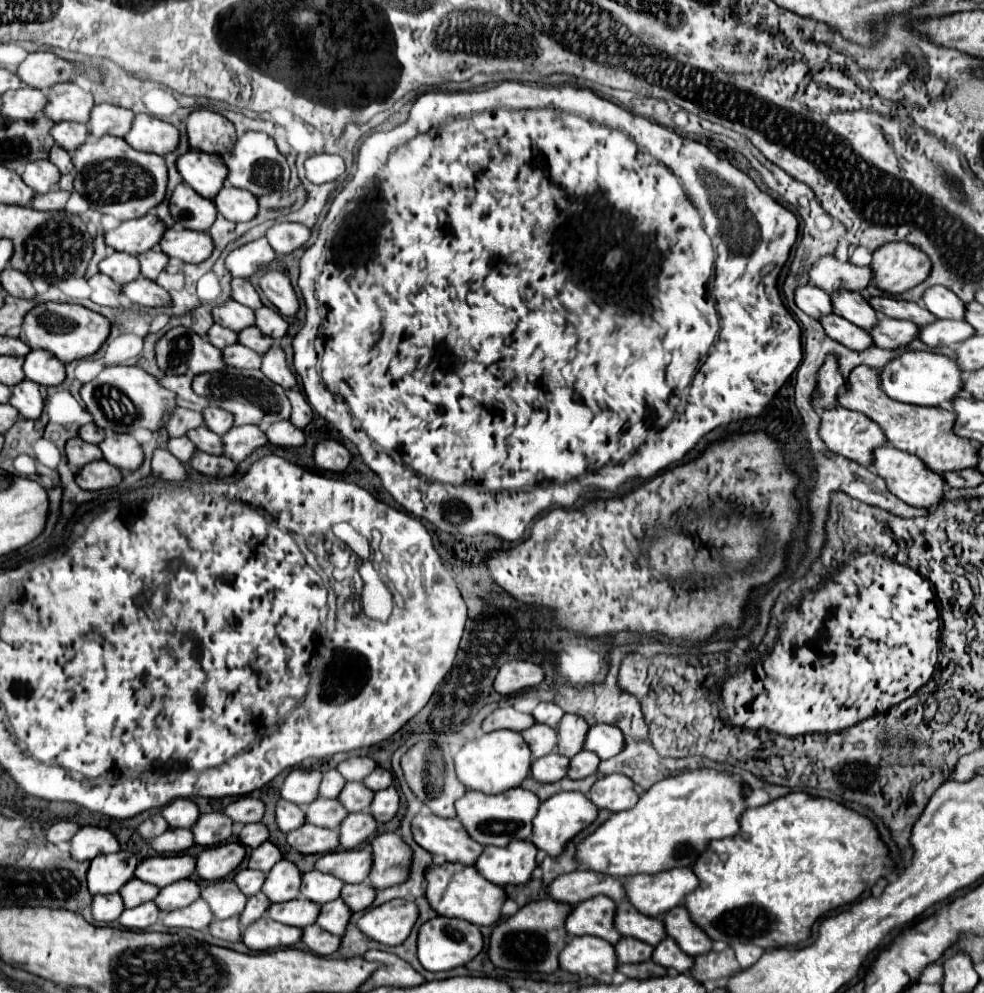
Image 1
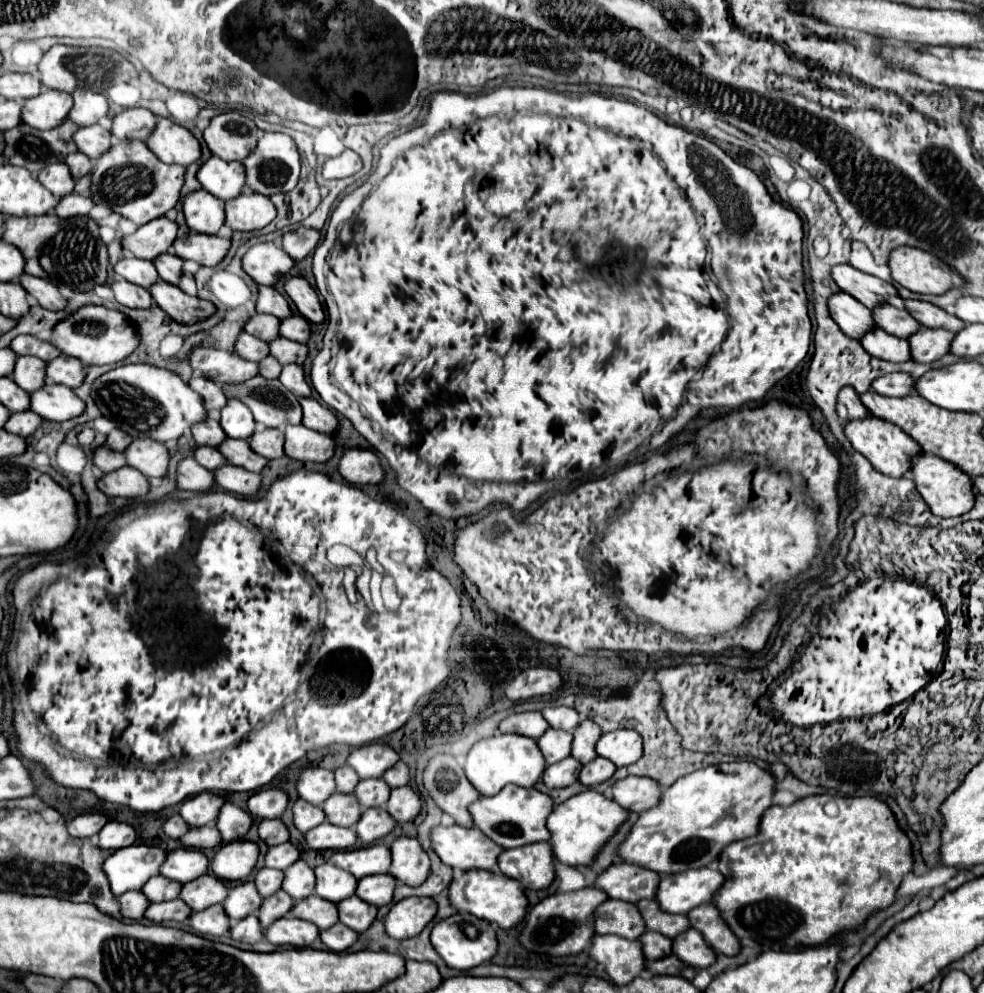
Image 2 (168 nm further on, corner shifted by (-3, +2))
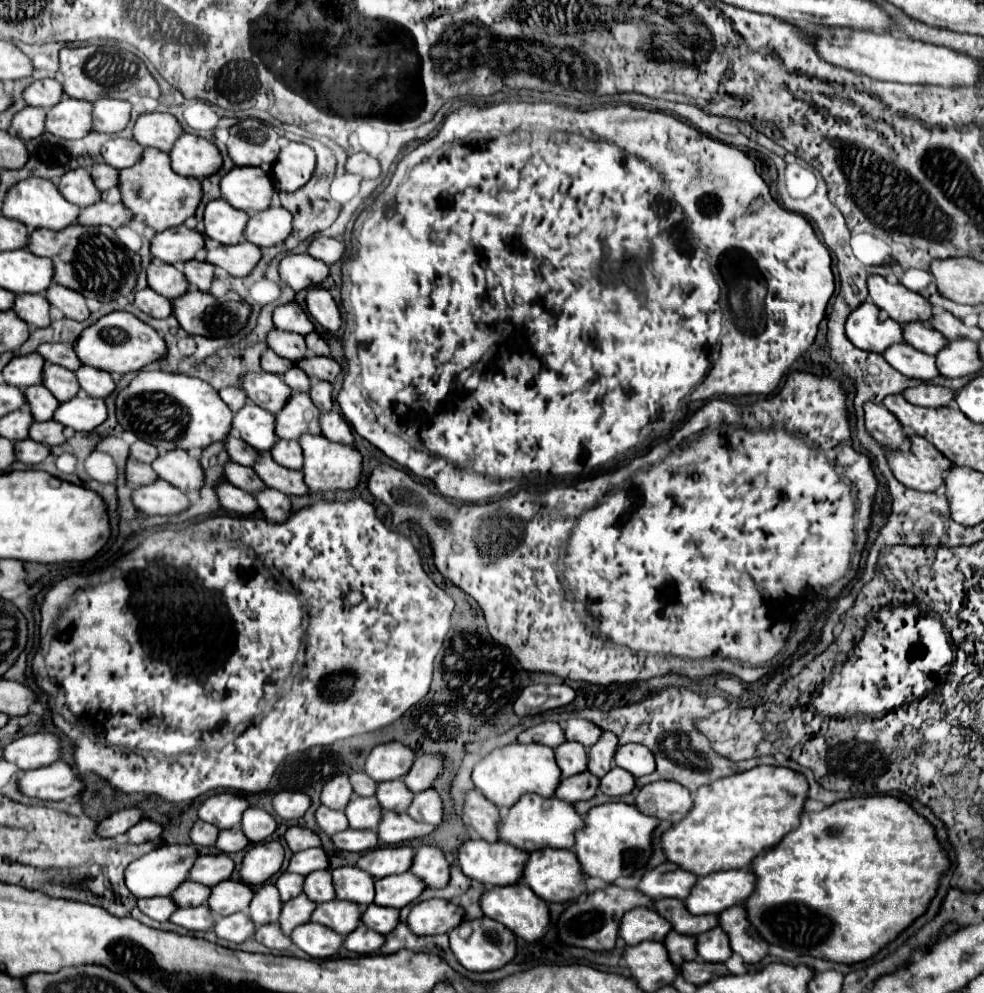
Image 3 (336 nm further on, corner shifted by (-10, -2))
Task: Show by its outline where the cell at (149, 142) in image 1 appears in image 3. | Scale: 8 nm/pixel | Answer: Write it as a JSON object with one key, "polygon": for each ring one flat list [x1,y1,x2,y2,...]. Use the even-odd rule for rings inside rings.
{"polygon":[[183,134,175,142,169,156,173,162,173,170,177,174,191,176,197,180,205,180,207,176,213,176,223,166,223,158,217,146,193,134]]}

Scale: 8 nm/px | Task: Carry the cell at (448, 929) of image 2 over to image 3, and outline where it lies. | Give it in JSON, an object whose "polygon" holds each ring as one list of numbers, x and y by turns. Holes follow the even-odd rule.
{"polygon":[[487,916,477,918,477,920,465,920,461,926,453,928,449,932,449,940,451,940,451,948,453,948,455,956,457,956,457,960,471,972,499,970,507,962,511,962,515,958,515,952,517,952,515,934,507,926,495,922,495,920,487,918],[467,928,471,932,467,932]]}

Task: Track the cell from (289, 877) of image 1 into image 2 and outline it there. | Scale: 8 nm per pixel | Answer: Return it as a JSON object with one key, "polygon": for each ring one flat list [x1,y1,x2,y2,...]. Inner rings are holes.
{"polygon":[[298,860,284,870,282,890,286,890,294,900,302,900,314,892,314,882,314,870,304,860]]}

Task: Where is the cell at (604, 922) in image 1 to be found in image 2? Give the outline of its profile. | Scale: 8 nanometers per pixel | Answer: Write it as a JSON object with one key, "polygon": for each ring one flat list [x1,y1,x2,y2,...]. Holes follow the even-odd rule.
{"polygon":[[606,900,594,910,594,932,616,934,626,940,638,940,646,930,636,904,622,900]]}

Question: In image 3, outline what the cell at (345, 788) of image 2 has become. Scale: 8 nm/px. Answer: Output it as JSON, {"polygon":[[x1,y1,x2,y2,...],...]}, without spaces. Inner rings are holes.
{"polygon":[[353,772,353,774,349,776,349,780,351,780,351,784,353,784,355,794,359,794,359,796,373,796,373,794,375,794,377,782,371,780,365,772]]}

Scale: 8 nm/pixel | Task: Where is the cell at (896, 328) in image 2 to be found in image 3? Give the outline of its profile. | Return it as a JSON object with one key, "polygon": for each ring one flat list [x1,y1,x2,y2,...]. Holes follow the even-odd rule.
{"polygon":[[911,322,911,324,903,324,903,336,905,342,911,344,913,348,937,356,939,348,947,346,947,338,937,332,931,322]]}

